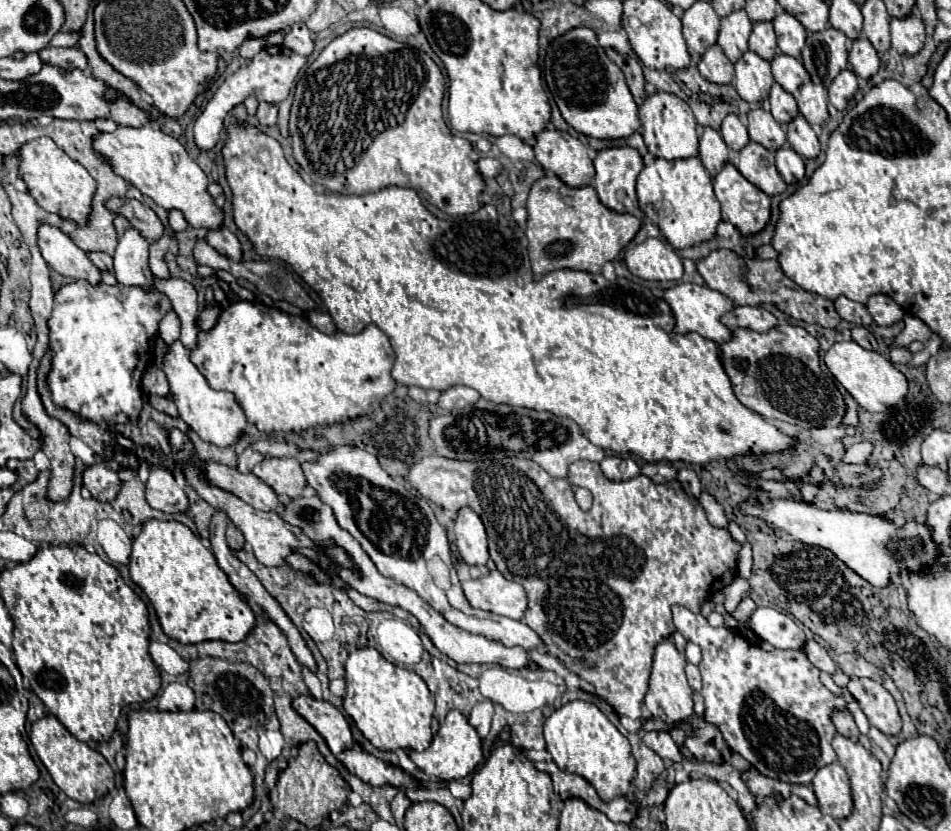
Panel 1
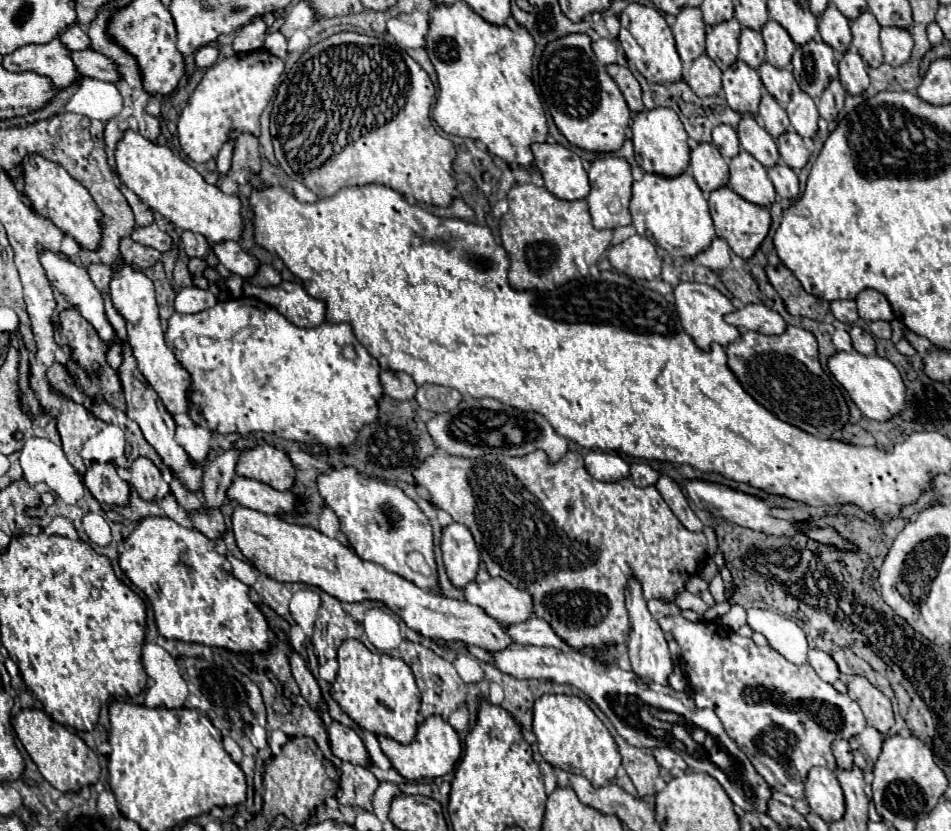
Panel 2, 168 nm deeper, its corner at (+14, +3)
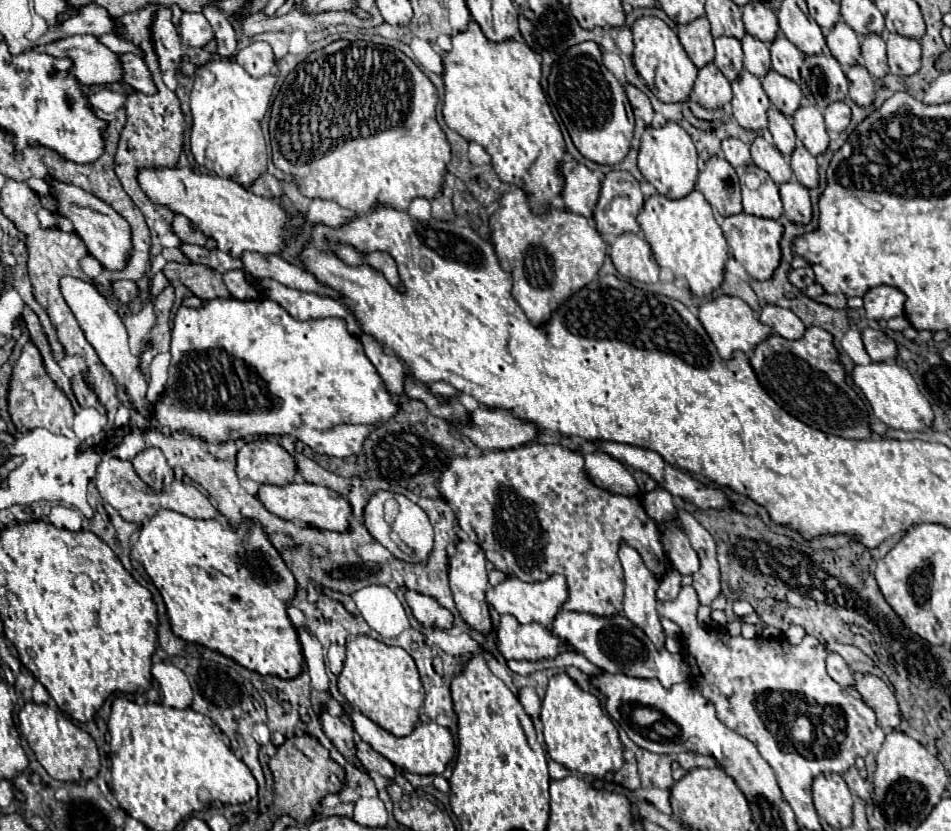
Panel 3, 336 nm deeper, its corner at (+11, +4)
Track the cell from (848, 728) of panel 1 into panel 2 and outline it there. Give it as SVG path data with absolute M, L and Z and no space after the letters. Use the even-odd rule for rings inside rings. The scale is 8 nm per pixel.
M834 739L832 751L834 751L838 767L842 767L842 769L850 769L852 767L852 749L850 749L846 739Z

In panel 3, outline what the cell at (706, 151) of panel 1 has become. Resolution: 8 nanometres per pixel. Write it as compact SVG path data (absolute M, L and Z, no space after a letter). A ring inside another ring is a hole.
M713 156L705 162L705 170L699 174L695 190L699 190L723 218L743 212L739 176L723 156Z

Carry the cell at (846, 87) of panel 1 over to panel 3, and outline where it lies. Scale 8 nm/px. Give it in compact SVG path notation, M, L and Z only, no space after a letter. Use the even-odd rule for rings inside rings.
M845 102L843 104L831 104L831 108L823 110L823 116L825 116L827 128L833 132L847 130L847 126L851 122L851 110Z

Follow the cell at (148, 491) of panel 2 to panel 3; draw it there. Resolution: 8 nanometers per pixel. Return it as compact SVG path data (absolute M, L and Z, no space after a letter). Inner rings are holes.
M145 448L133 460L139 478L153 490L163 490L173 482L173 470L169 468L163 452L159 448Z

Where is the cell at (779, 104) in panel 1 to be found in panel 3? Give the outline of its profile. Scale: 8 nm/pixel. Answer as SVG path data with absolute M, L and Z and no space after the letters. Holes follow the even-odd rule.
M775 108L769 110L769 132L773 136L775 148L781 154L791 156L795 150L795 130L791 126L791 120L787 120L787 116L783 116L781 112L775 112Z

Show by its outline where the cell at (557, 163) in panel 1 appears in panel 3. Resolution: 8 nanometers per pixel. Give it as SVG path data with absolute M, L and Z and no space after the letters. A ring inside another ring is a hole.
M575 160L563 162L561 174L565 176L563 202L567 210L585 218L593 218L593 210L601 192L601 180L585 164Z

